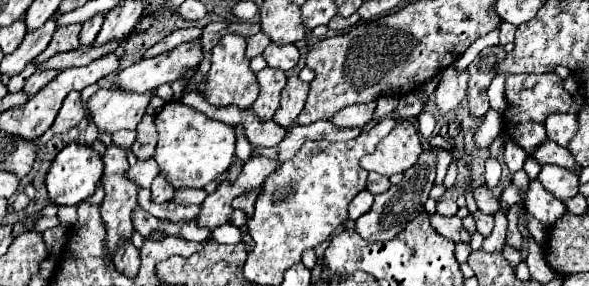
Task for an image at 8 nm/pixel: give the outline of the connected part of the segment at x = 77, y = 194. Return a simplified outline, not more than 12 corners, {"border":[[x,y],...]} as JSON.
{"border":[[69,143],[47,173],[49,199],[79,205],[95,193],[101,155]]}

